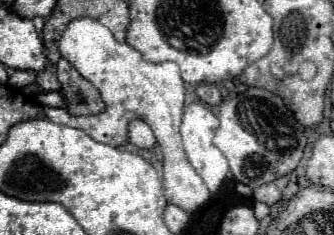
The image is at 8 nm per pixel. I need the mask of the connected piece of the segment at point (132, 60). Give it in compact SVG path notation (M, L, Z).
M79 17L73 19L67 29L63 31L59 39L59 53L63 59L67 59L87 81L93 81L93 85L99 89L101 99L105 101L105 111L89 117L73 117L69 121L69 115L65 115L63 109L57 107L43 107L47 117L53 123L69 125L75 129L85 131L89 137L93 137L99 143L107 143L113 147L127 145L127 123L133 119L143 119L151 129L153 135L161 147L163 153L163 187L165 197L169 203L185 209L195 211L209 199L209 189L205 187L203 179L193 171L191 163L187 161L187 155L183 151L179 125L183 117L183 101L185 101L185 88L197 88L197 86L183 83L179 75L179 67L173 61L165 63L149 63L143 59L143 55L129 47L127 43L119 43L113 33L101 25L97 19Z

